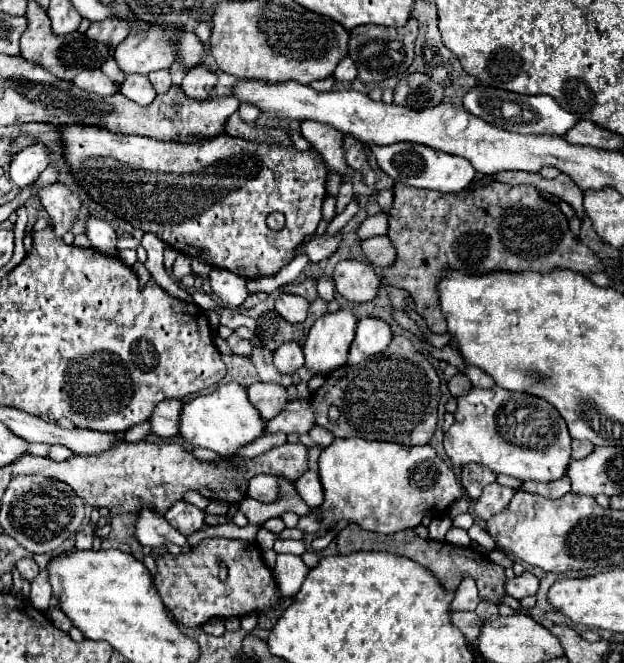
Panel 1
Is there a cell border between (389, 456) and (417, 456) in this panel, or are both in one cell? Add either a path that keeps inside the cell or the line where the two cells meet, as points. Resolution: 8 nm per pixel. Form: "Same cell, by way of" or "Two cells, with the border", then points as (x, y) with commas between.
Same cell, by way of (411, 458)

